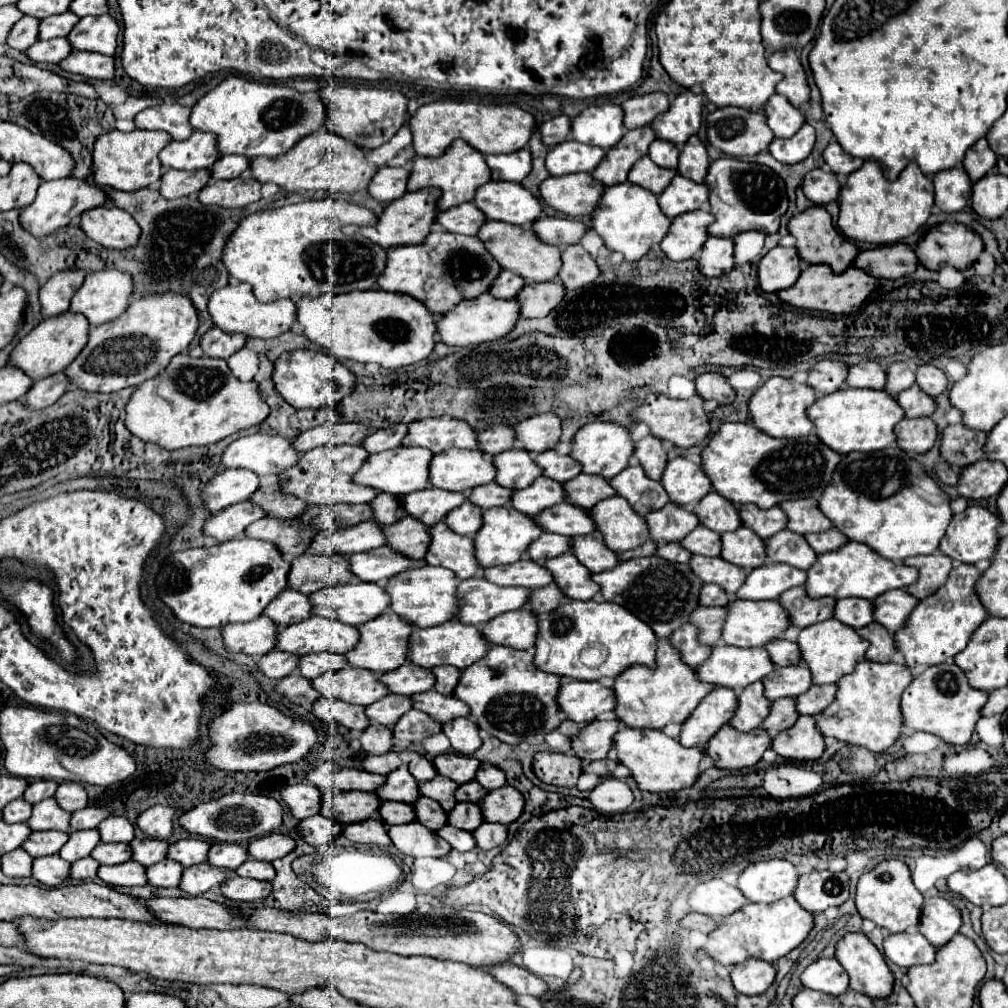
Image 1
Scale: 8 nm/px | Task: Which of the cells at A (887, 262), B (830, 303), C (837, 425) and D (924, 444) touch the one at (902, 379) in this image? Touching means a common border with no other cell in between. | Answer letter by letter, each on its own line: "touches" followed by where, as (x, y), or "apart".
A: apart
B: apart
C: touches (888, 394)
D: apart

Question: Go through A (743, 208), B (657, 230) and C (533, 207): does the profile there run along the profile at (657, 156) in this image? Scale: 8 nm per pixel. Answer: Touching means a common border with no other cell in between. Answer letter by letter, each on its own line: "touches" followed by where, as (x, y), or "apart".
A: apart
B: apart
C: apart

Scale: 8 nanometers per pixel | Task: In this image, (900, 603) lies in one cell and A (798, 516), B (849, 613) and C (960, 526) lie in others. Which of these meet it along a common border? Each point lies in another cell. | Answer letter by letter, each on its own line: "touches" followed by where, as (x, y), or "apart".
A: apart
B: touches (873, 611)
C: apart

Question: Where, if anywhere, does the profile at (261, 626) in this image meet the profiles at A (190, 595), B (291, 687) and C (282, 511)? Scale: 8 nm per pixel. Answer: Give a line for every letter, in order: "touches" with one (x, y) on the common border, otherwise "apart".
A: touches (241, 622)
B: apart
C: apart

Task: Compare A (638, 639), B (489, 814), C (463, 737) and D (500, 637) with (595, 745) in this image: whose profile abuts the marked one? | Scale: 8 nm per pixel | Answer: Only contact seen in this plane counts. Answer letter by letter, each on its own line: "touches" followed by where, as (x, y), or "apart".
A: apart
B: apart
C: apart
D: apart

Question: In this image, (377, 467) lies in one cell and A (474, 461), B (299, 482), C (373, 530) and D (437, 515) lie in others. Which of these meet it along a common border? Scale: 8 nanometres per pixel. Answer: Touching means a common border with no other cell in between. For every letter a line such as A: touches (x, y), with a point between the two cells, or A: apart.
A: touches (428, 469)
B: touches (361, 485)
C: apart
D: touches (413, 491)

